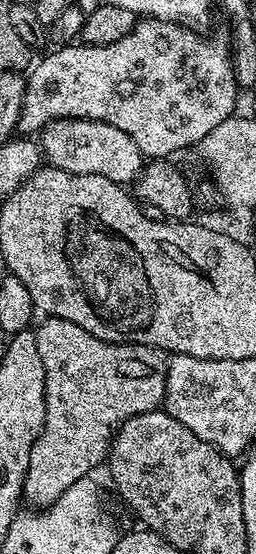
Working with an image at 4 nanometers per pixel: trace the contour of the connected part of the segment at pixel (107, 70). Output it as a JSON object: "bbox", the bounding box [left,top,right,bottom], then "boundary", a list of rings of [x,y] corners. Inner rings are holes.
{"bbox":[18,17,239,159],"boundary":[[[145,17],[138,20],[136,27],[131,31],[131,35],[123,35],[123,39],[119,39],[115,43],[107,43],[106,45],[82,44],[78,53],[65,53],[69,51],[61,47],[54,48],[54,53],[47,54],[37,66],[34,64],[32,66],[32,69],[34,68],[33,74],[31,72],[28,74],[25,86],[25,102],[23,103],[21,118],[18,121],[18,130],[25,135],[37,135],[47,123],[58,121],[61,117],[78,117],[89,121],[111,123],[115,127],[119,127],[119,131],[124,131],[126,135],[131,135],[131,139],[135,139],[141,156],[145,159],[169,159],[174,156],[172,153],[177,153],[180,149],[187,148],[188,145],[200,146],[201,140],[207,135],[211,135],[211,131],[215,131],[215,127],[219,127],[219,123],[223,123],[223,119],[232,117],[238,112],[237,93],[239,94],[239,86],[233,70],[233,50],[230,42],[228,40],[220,41],[217,37],[209,37],[204,41],[201,36],[202,34],[197,29],[182,27],[176,21],[160,21],[158,17]]]}

